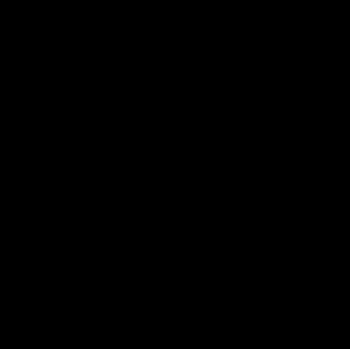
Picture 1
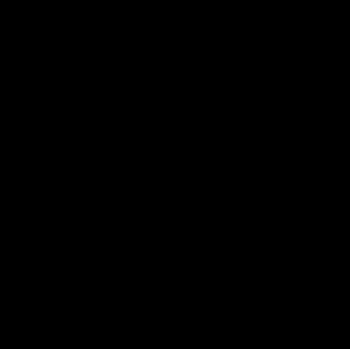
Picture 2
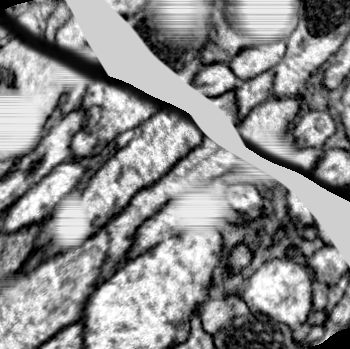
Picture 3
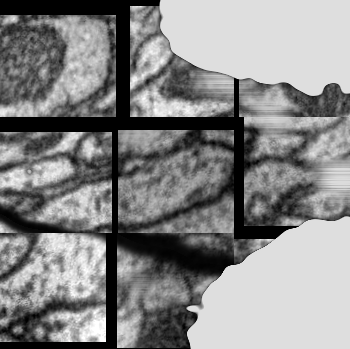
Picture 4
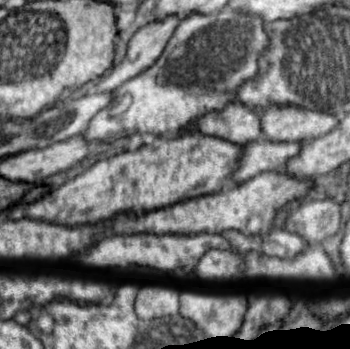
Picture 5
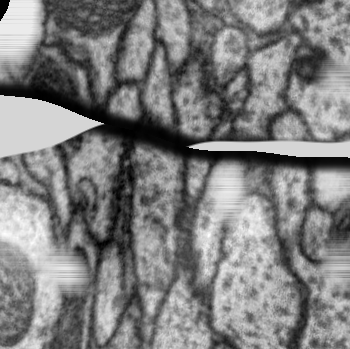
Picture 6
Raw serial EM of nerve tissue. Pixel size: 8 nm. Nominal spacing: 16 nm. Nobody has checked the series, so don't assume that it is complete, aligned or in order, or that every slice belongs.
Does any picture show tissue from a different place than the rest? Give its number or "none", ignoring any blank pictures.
none

